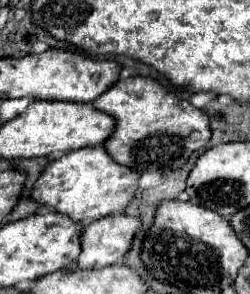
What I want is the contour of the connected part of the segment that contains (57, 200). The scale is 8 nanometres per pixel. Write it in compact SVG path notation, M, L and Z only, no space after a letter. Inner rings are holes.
M97 145L77 149L51 161L43 175L37 179L31 195L41 205L53 207L55 211L71 217L73 221L89 225L105 215L121 213L135 199L135 193L139 189L139 177L139 171L119 165L105 153L105 147Z

